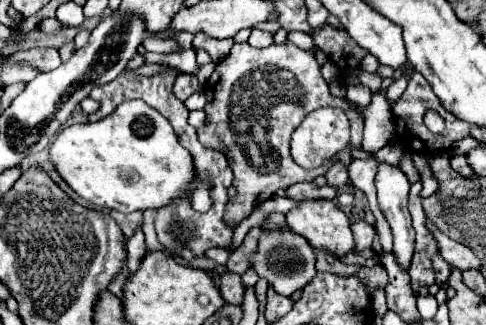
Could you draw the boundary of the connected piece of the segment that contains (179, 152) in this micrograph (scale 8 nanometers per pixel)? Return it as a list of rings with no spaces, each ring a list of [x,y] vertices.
[[[126,100],[112,114],[98,122],[72,124],[60,132],[60,136],[50,146],[50,160],[62,180],[86,202],[96,206],[114,208],[118,212],[134,212],[146,208],[166,206],[172,198],[178,198],[184,190],[194,188],[194,168],[190,152],[178,142],[170,122],[146,106],[142,100]]]

